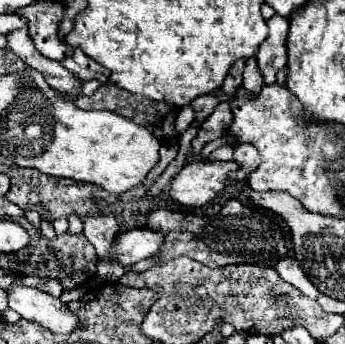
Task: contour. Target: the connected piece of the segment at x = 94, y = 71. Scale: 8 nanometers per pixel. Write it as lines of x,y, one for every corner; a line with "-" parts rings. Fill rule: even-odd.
76,48
68,60
62,60
62,66
68,68
82,82
98,80
100,84
106,84
110,78
108,68
96,64
94,60
88,60
88,56
84,56
84,52
80,52
80,48

